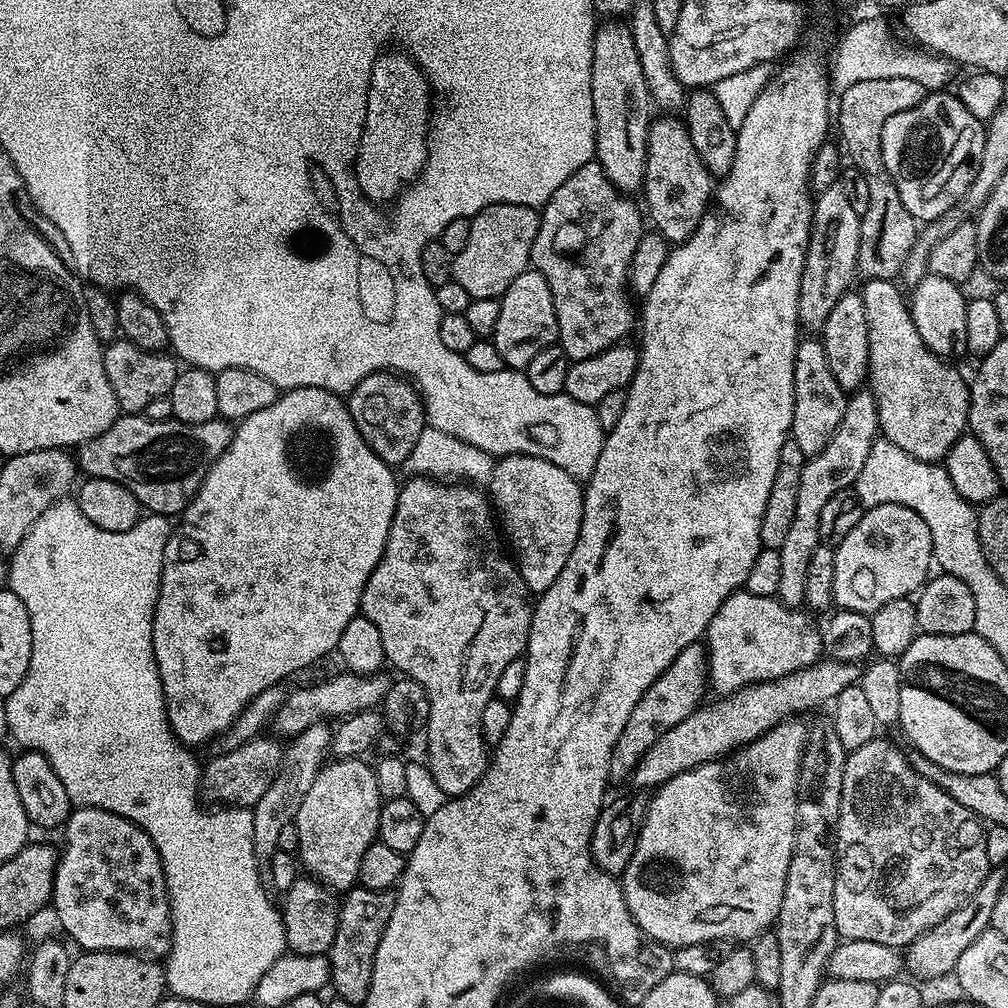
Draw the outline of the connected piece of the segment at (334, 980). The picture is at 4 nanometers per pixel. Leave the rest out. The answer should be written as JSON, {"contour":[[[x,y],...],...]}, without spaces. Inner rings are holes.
{"contour":[[[357,886],[347,893],[345,900],[341,899],[338,904],[340,917],[334,934],[332,947],[326,955],[331,972],[330,988],[336,992],[339,999],[350,1002],[353,1006],[363,1005],[366,994],[370,994],[372,985],[372,971],[374,970],[374,958],[378,954],[378,942],[382,942],[382,934],[386,930],[386,922],[390,922],[390,914],[394,914],[395,891],[378,891]]]}

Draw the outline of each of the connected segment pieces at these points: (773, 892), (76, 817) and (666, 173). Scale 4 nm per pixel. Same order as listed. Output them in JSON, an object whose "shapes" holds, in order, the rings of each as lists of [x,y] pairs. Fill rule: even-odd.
{"shapes":[[[[783,722],[773,726],[764,736],[758,737],[744,747],[737,748],[731,755],[723,759],[708,761],[696,768],[688,769],[670,778],[651,793],[652,801],[647,801],[644,810],[644,820],[637,834],[637,844],[634,846],[633,857],[622,875],[622,887],[626,906],[630,910],[636,925],[644,931],[645,937],[652,933],[652,924],[688,924],[692,928],[692,940],[696,943],[712,941],[752,942],[759,932],[764,932],[775,925],[782,906],[782,898],[786,890],[786,874],[790,866],[790,858],[796,845],[796,815],[798,814],[798,786],[800,785],[800,763],[804,757],[804,747],[808,744],[809,725]]],[[[79,808],[71,811],[62,833],[64,833],[63,848],[57,859],[55,884],[52,887],[52,908],[69,936],[79,945],[83,951],[107,951],[112,952],[112,916],[102,916],[98,908],[106,908],[108,898],[112,892],[112,812],[104,812],[97,808]],[[96,860],[99,860],[98,867],[102,874],[90,874],[96,870]]],[[[662,116],[649,125],[647,164],[644,171],[643,195],[653,227],[663,236],[689,236],[698,228],[707,212],[714,192],[714,180],[690,140],[685,125],[675,117]]]]}

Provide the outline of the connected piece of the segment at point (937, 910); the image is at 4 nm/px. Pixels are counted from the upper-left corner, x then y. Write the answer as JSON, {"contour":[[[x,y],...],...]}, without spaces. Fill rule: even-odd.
{"contour":[[[881,738],[870,740],[845,757],[839,812],[842,820],[837,828],[844,836],[856,828],[856,836],[884,840],[888,848],[908,848],[908,844],[912,844],[912,852],[924,852],[924,840],[928,840],[929,848],[939,851],[946,844],[946,836],[948,842],[964,837],[974,842],[967,846],[967,851],[944,856],[944,868],[936,868],[936,864],[932,864],[932,868],[916,868],[916,864],[912,864],[912,868],[908,868],[908,864],[904,864],[904,868],[892,868],[892,864],[864,864],[864,868],[860,868],[860,864],[848,864],[848,856],[839,852],[835,876],[852,880],[852,888],[834,888],[839,921],[837,937],[907,949],[923,932],[938,926],[942,918],[963,906],[988,878],[986,828],[980,818],[966,806],[959,805],[932,780],[914,771],[907,755]],[[884,868],[888,868],[888,880],[884,880]],[[880,892],[884,892],[884,900],[880,900]]]}

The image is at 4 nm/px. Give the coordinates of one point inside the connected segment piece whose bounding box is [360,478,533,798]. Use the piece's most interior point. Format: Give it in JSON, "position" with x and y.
{"position":[417,597]}

